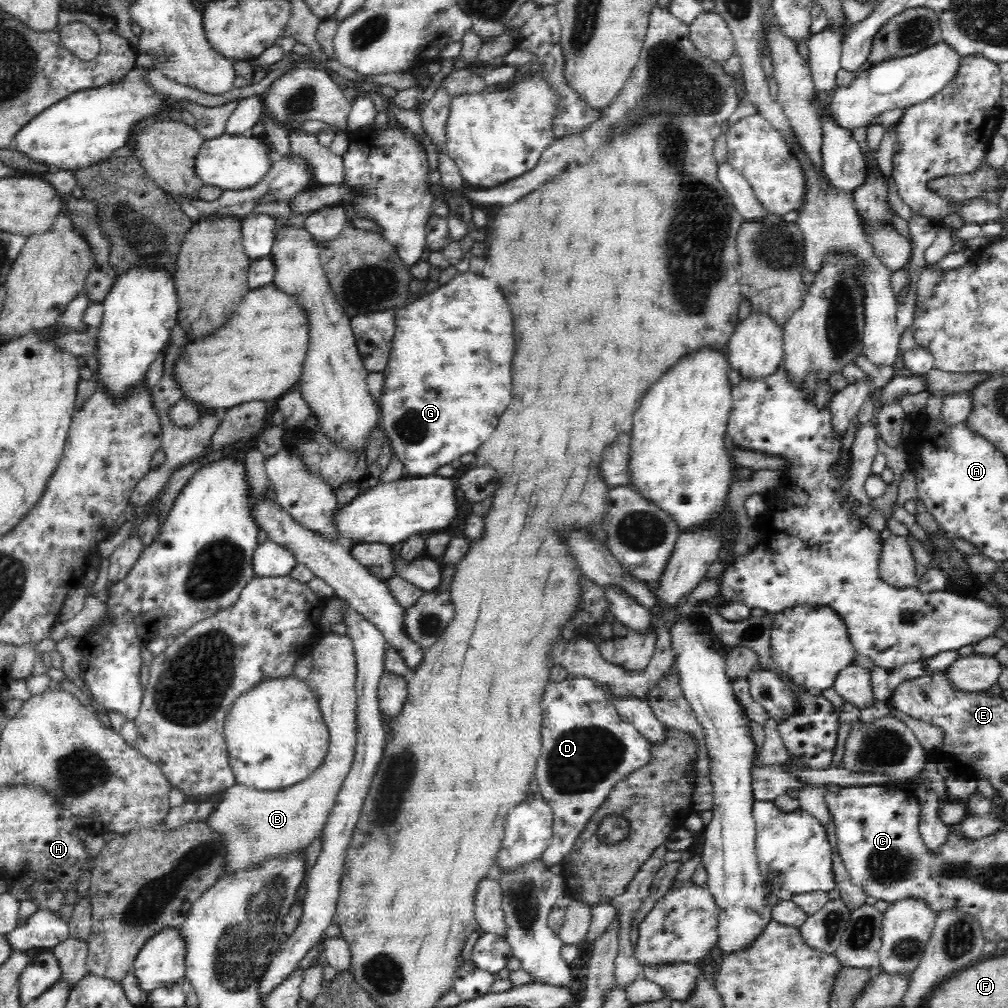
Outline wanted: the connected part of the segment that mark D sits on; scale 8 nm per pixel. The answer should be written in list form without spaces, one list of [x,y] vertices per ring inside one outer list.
[[[568,676],[561,682],[550,681],[545,686],[540,705],[543,715],[541,753],[537,758],[535,779],[540,786],[538,796],[551,806],[553,813],[551,844],[542,854],[543,864],[550,870],[554,865],[562,865],[586,824],[607,800],[613,786],[650,762],[651,744],[618,714],[611,695],[605,688],[586,677]]]

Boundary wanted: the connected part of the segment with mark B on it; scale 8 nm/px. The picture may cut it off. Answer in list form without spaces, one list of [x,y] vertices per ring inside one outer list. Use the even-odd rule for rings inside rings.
[[[330,632],[320,635],[310,652],[311,672],[306,684],[312,690],[328,729],[328,750],[322,764],[303,782],[279,790],[258,791],[236,784],[218,796],[209,826],[218,833],[225,846],[225,866],[217,880],[227,873],[256,868],[268,860],[304,853],[312,842],[320,839],[336,798],[348,776],[355,757],[357,742],[355,648],[347,635]]]

